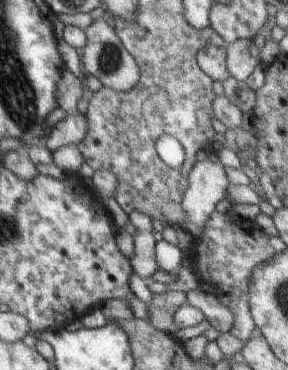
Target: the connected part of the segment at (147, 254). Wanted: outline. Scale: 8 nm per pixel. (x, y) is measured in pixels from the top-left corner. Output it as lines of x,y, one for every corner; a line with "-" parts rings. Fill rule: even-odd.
129,216
129,223
136,228
136,234
132,235
134,250
130,257
132,271
144,281
150,278
154,270
158,270
154,264
154,238
152,238
152,226
146,216

